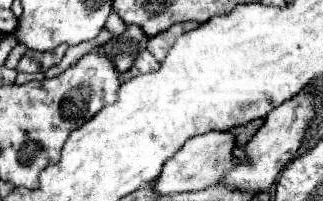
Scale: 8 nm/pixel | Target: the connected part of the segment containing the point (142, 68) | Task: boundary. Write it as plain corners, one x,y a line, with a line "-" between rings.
143,50
143,52
137,56
135,64
131,66
129,74
131,74
131,76
139,76
139,74
145,74
145,72
153,72
153,70
157,70
157,68
159,68
159,62
155,60
155,56
153,56
149,50

